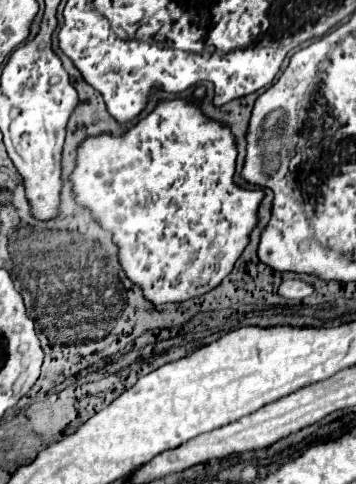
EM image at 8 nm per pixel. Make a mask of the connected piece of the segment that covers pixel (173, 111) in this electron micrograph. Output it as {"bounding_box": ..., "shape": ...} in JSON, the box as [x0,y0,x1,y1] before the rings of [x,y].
{"bounding_box":[70,86,264,306],"shape":[[[198,86],[192,94],[192,98],[176,98],[176,100],[160,100],[156,104],[156,108],[142,118],[140,122],[136,122],[128,132],[120,134],[120,136],[112,136],[108,132],[98,134],[98,136],[88,136],[76,150],[76,168],[70,174],[70,182],[72,182],[72,190],[76,196],[76,204],[88,208],[94,216],[94,222],[106,230],[112,236],[112,242],[118,248],[118,262],[126,274],[126,278],[142,288],[142,294],[148,302],[152,302],[154,306],[158,304],[168,304],[168,302],[184,302],[202,294],[208,294],[210,290],[214,290],[234,268],[236,260],[242,256],[244,248],[250,242],[250,232],[256,228],[258,224],[258,208],[260,202],[264,200],[264,192],[260,190],[246,190],[240,188],[234,182],[234,168],[236,168],[236,156],[238,156],[238,146],[236,146],[236,138],[230,130],[230,126],[226,122],[208,118],[202,112],[202,98],[206,96],[206,88]]]}

